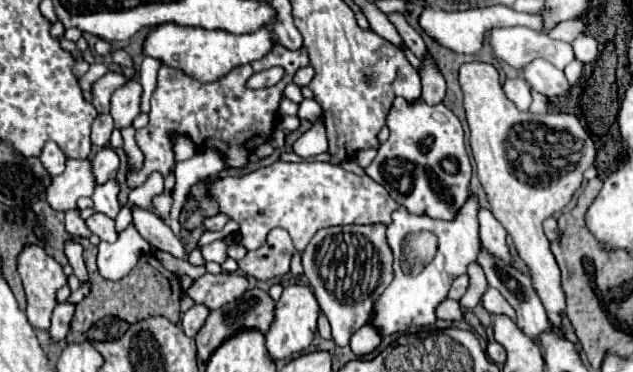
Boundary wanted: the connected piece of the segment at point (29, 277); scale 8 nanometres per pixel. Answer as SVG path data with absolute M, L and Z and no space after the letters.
M23 248L17 270L27 294L27 318L33 328L49 330L57 301L55 292L67 284L63 268L45 254L43 248Z

